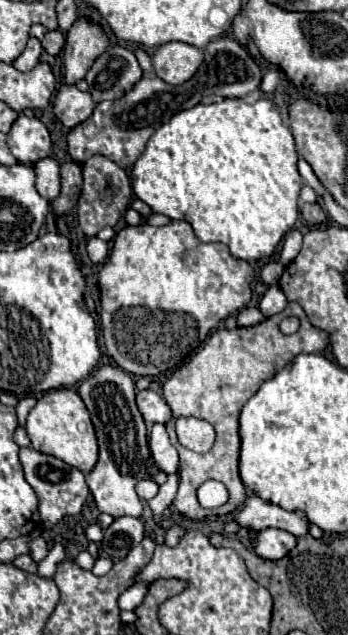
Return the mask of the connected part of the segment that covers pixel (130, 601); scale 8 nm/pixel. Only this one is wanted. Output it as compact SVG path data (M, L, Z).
M135 582L129 590L125 590L121 596L119 596L119 608L121 610L135 610L141 600L145 598L145 592L147 592L147 582Z

